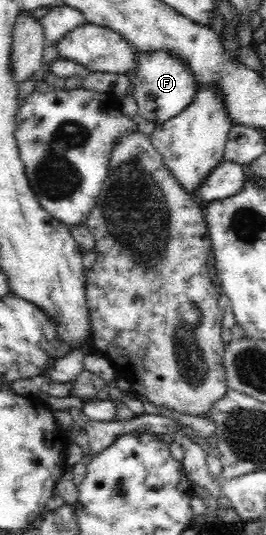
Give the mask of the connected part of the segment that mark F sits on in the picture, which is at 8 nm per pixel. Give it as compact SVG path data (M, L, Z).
M134 48L134 72L122 73L128 76L127 95L132 95L137 103L136 118L154 122L167 122L180 113L195 97L197 83L193 71L180 58L168 51L137 51Z

